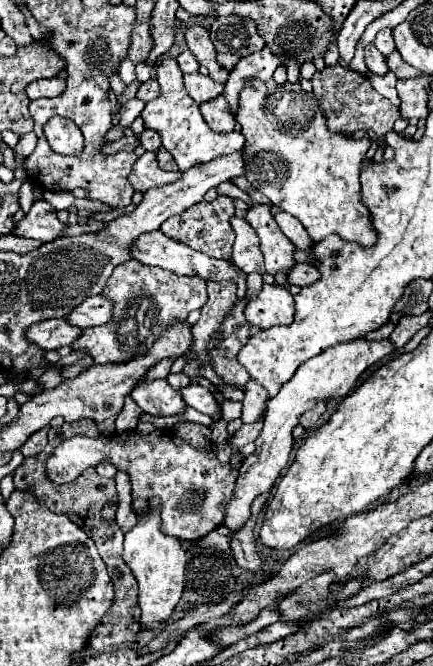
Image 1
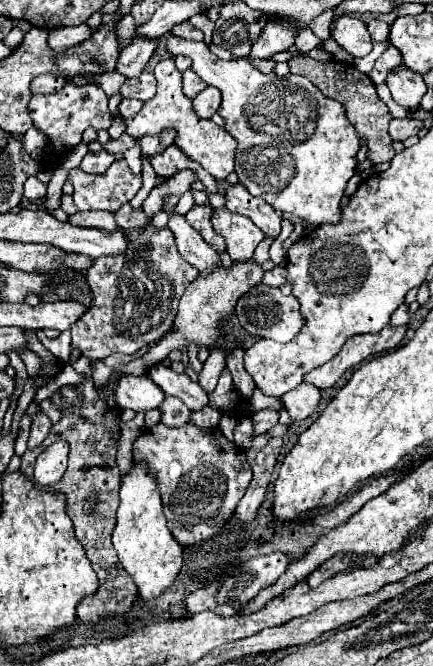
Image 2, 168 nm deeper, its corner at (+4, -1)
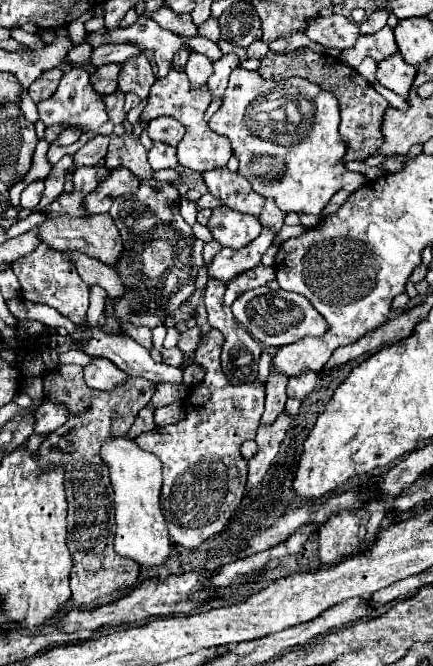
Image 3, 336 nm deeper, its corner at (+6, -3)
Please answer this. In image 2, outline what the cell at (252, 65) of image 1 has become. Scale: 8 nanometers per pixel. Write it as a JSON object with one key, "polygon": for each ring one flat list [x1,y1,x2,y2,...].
{"polygon":[[265,24,259,40,251,46,251,60,267,60,273,58,277,52,289,50,293,46,297,32,291,28,283,28,283,24]]}

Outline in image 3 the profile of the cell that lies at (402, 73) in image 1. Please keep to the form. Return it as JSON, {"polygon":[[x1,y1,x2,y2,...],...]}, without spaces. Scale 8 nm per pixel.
{"polygon":[[385,26,379,32,359,36,353,48,341,52,341,62,345,62,351,68,357,68,363,62,363,58,367,58,367,56,381,62,387,58,387,54,391,56,395,52,397,52,397,44,393,38,393,28]]}

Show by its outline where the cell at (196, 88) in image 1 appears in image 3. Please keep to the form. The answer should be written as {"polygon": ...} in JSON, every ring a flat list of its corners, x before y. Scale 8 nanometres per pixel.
{"polygon":[[193,52,193,54,189,56,189,60,187,60,187,66,185,66,183,70,185,70,185,74,189,76,189,80,193,82,193,86,201,86,201,84,205,84,205,82,209,80,209,76,213,74,213,62,211,62,207,56]]}

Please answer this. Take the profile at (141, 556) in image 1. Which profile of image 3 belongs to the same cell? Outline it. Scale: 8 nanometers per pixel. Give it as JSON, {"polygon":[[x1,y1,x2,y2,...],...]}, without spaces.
{"polygon":[[129,434,107,438,99,454,101,454,101,460,109,468,111,488,115,494,115,522,117,522,115,550,117,554,133,558,141,568,161,566,167,560,171,546,173,546,169,542,167,522,159,506,161,460,155,454,141,450]]}

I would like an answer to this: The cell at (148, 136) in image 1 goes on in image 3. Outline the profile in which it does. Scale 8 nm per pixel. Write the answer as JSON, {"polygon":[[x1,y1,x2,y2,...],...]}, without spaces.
{"polygon":[[98,135,97,138,89,140,79,152,73,156,73,166,97,166,105,158,109,145,109,136]]}

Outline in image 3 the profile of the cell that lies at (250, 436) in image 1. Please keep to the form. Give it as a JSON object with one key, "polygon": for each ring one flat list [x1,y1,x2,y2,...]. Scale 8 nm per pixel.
{"polygon":[[271,364,271,372,269,372,269,378,267,378,265,386,267,386,267,400,265,400,265,412,263,412,261,424,273,424,275,418,285,408,285,400,287,400,287,394,285,394,287,376,281,374,279,370,275,370,273,364]]}

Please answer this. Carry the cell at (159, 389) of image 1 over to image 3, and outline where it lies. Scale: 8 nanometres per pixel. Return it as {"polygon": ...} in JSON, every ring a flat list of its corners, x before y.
{"polygon":[[93,358,91,364,83,368,83,380,95,390,111,390,113,386,119,386,119,382,125,382,125,376,123,370,105,358]]}

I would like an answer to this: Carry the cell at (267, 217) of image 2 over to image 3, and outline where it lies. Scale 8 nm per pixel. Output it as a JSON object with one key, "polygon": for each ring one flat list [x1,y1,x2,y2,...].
{"polygon":[[227,166,225,168,215,168,215,170,207,170,203,172,203,180,209,188,209,192,223,200,225,206,239,210,239,212,247,212,253,216,259,216,265,198,261,198,253,188,251,182,247,178,243,178,239,172,229,172]]}

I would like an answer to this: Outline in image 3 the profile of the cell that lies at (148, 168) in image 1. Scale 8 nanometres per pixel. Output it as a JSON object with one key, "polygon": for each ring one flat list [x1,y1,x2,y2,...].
{"polygon":[[161,116,149,122,149,136,151,140,159,140,159,142,177,142,183,138,185,134,185,126,181,122,177,122,175,118,169,116]]}

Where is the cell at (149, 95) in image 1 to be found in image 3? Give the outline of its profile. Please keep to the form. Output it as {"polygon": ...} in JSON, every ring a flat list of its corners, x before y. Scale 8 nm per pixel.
{"polygon":[[139,54,135,58,129,58,121,64,121,72,117,78,121,92,135,92,141,98,149,96,149,88,155,82,155,74,151,70,151,64,145,54]]}

